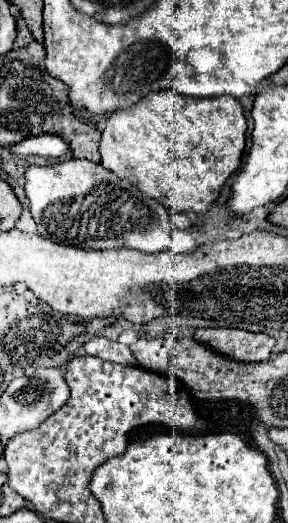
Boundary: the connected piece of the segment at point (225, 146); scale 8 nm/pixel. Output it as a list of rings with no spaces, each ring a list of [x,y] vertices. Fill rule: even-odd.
[[[160,90],[108,116],[100,140],[100,164],[174,212],[206,212],[218,198],[222,184],[240,166],[244,146],[246,118],[236,98],[228,94],[216,98],[186,98],[172,90]]]

